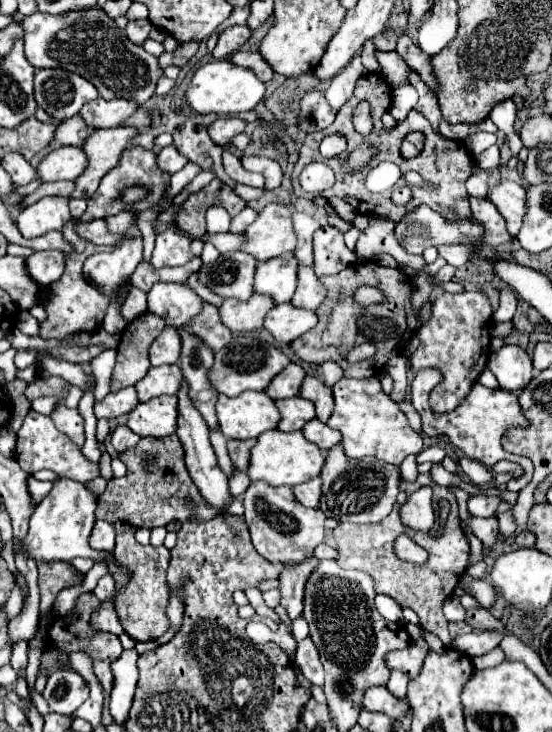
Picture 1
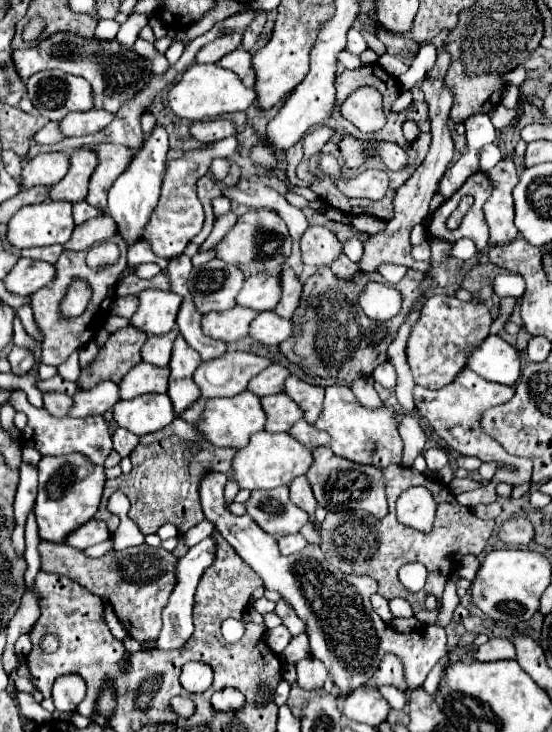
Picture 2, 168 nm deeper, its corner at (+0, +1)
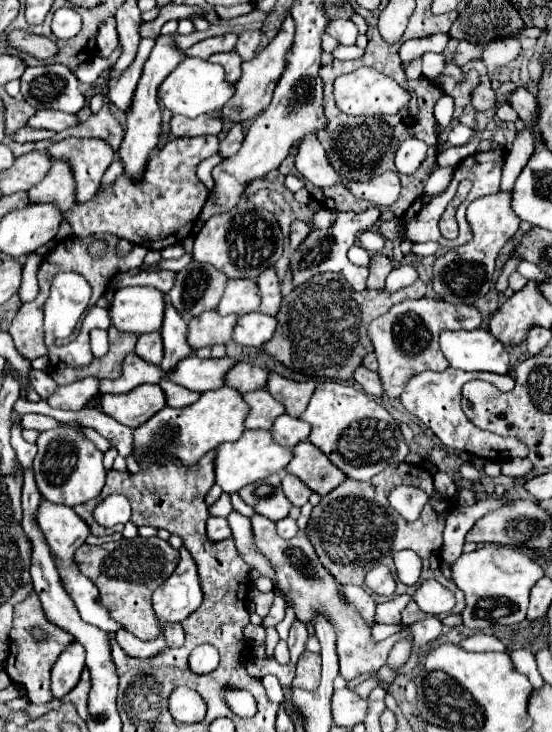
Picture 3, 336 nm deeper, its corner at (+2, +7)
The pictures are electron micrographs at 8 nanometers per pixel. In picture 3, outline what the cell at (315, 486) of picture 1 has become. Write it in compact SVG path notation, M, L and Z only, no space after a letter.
M283 474L283 492L285 496L293 502L293 506L303 506L309 502L309 496L311 496L311 490L293 474Z

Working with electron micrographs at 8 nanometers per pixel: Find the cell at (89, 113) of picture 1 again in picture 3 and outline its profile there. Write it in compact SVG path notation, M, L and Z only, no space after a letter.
M39 110L27 124L33 128L47 128L53 132L61 132L61 130L77 126L79 118L77 114L67 114L59 110Z

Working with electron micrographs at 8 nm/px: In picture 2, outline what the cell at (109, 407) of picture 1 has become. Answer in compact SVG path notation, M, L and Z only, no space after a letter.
M99 382L91 390L77 390L73 396L73 410L69 416L85 418L95 414L105 414L119 400L119 386L115 382Z

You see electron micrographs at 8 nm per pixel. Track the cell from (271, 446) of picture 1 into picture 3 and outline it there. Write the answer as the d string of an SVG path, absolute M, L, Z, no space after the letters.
M245 430L243 436L235 442L221 444L217 448L215 458L215 482L223 488L223 492L239 492L247 484L253 484L257 480L265 480L271 474L279 474L287 468L291 462L293 450L287 446L279 446L269 430Z

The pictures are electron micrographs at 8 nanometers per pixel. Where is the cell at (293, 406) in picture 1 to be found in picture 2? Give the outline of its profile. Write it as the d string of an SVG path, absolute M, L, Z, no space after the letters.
M285 394L263 396L261 406L267 416L267 422L263 428L267 432L287 432L293 426L293 422L303 418L303 410Z

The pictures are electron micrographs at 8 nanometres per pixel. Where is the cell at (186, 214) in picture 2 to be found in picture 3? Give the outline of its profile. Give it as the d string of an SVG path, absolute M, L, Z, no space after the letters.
M197 136L197 138L175 138L167 142L157 154L151 156L147 164L147 176L143 184L131 184L121 176L115 186L107 192L99 192L93 200L77 204L65 212L71 220L73 232L81 238L101 232L111 232L133 244L141 244L151 250L163 250L171 244L183 242L199 218L209 192L195 176L197 164L219 150L217 136Z

